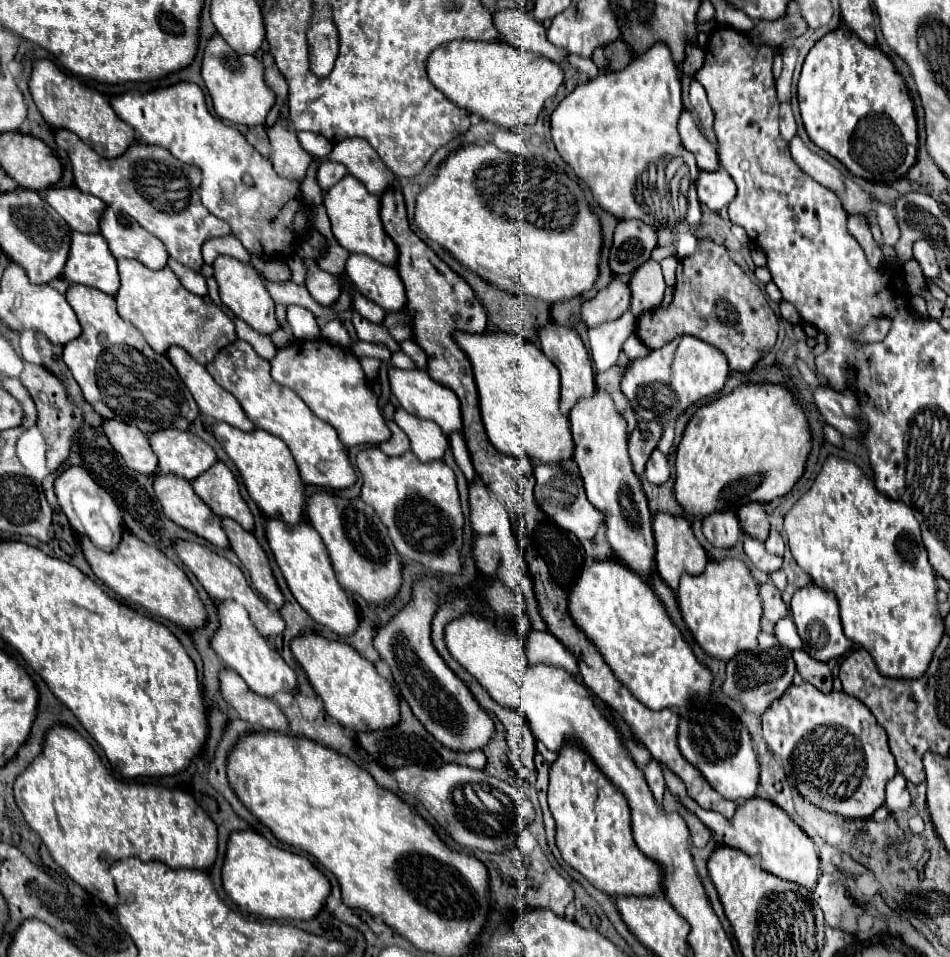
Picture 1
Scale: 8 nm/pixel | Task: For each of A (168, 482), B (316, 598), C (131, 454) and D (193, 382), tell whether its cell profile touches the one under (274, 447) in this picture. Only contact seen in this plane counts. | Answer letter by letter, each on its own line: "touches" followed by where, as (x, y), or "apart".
A: apart
B: touches (284, 521)
C: apart
D: touches (233, 426)

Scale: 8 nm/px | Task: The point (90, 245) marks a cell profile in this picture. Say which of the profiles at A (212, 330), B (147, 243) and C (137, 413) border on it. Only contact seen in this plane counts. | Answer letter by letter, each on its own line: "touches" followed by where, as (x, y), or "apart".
A: touches (119, 276)
B: touches (108, 245)
C: touches (93, 287)

